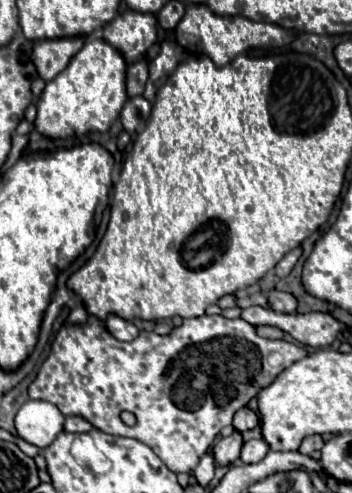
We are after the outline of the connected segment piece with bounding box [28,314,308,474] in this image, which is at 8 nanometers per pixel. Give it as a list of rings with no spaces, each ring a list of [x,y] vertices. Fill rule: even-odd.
[[[88,314],[86,322],[84,324],[66,324],[62,326],[62,330],[56,334],[54,338],[54,344],[52,344],[52,350],[50,350],[50,356],[46,358],[46,362],[42,364],[36,380],[30,384],[28,388],[28,394],[32,400],[46,400],[50,404],[54,404],[64,416],[82,416],[86,418],[94,428],[106,432],[106,434],[114,434],[114,436],[126,436],[126,438],[134,438],[134,440],[140,440],[144,442],[146,446],[150,446],[156,456],[172,470],[172,472],[188,472],[192,474],[192,470],[198,466],[198,460],[200,456],[210,448],[210,444],[214,442],[214,438],[220,434],[220,430],[224,426],[230,426],[232,424],[232,416],[236,410],[240,410],[242,406],[246,406],[250,402],[250,398],[256,396],[256,392],[260,392],[260,388],[268,386],[284,368],[288,368],[290,364],[294,364],[296,360],[302,360],[306,356],[306,348],[298,346],[298,344],[292,344],[292,342],[286,342],[286,340],[268,340],[268,338],[260,338],[254,330],[252,324],[248,324],[246,320],[238,318],[238,320],[228,320],[224,316],[200,316],[200,318],[190,318],[190,320],[182,320],[180,326],[174,326],[170,334],[166,336],[160,336],[156,332],[140,332],[140,336],[132,342],[120,342],[116,340],[108,330],[106,330],[106,324]],[[120,412],[132,412],[136,416],[136,424],[134,426],[126,426],[122,420],[120,420]]]

